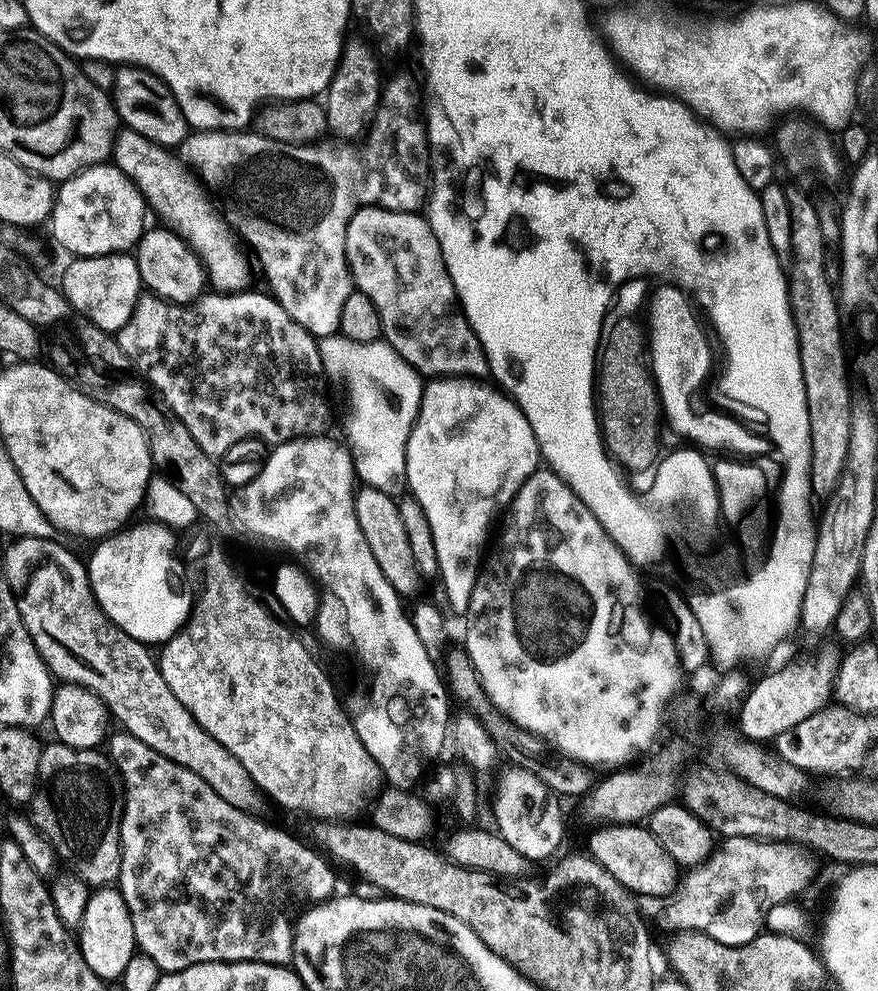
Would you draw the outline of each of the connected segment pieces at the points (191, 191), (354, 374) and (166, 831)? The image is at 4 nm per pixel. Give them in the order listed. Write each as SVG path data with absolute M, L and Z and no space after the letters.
M121 127L114 136L111 159L151 203L152 200L156 203L158 211L164 212L169 208L174 215L184 219L174 225L177 233L189 234L189 231L195 234L195 239L193 238L195 243L202 241L200 248L198 244L198 254L206 267L207 279L211 287L212 284L216 287L213 289L217 293L231 294L247 285L244 284L248 280L247 266L240 261L239 254L220 237L221 217L217 213L216 217L210 209L204 208L204 200L199 196L202 188L197 177L190 174L189 169L169 149L162 148L159 144L151 144L132 128Z
M337 334L323 337L319 346L320 357L325 362L332 363L333 360L336 364L341 363L350 372L348 382L353 392L347 443L359 483L382 490L387 496L399 497L406 488L406 446L420 409L420 395L424 392L420 373L415 372L391 346L380 340L356 344Z
M125 730L117 731L113 736L111 733L106 740L110 761L117 762L122 756L148 756L148 760L152 760L152 772L144 772L144 776L136 776L136 780L122 780L122 792L131 793L131 795L122 796L124 813L120 816L120 834L118 834L120 845L118 889L129 908L130 918L133 920L137 949L143 955L154 958L154 962L164 974L186 970L195 964L237 964L243 960L257 960L259 964L287 965L292 958L294 925L298 920L296 911L303 904L316 906L329 899L337 891L337 889L335 890L336 876L332 873L333 865L320 852L321 857L314 849L304 848L303 844L295 840L290 833L283 832L280 828L271 828L270 825L263 824L262 821L255 820L252 816L247 816L249 813L245 809L235 808L223 801L198 774L194 774L189 769L175 764L170 758L158 754L156 750L146 746L146 743L139 741Z

